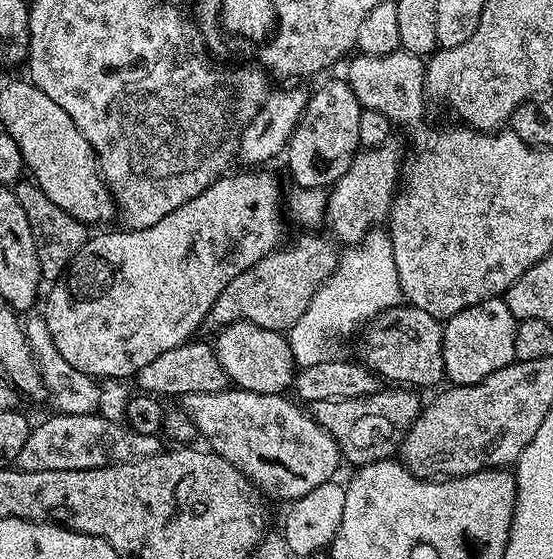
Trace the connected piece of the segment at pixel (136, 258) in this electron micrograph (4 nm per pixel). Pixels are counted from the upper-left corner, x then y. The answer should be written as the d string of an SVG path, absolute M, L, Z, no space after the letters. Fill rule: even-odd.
M269 169L241 170L245 171L239 172L238 175L233 175L234 173L222 175L207 189L203 189L203 193L199 193L199 197L187 201L187 205L179 205L179 209L175 209L175 213L167 213L167 217L163 217L163 221L155 221L155 225L151 225L147 229L138 231L120 229L121 231L105 231L102 235L94 234L92 238L95 241L95 250L105 251L105 255L109 255L109 259L113 259L113 263L117 263L117 267L121 267L121 271L117 271L117 287L113 287L109 299L104 299L96 305L70 305L65 291L60 291L56 285L48 288L49 300L46 301L45 308L43 308L47 329L51 329L51 337L55 340L59 353L63 353L64 359L71 365L75 365L75 369L79 369L79 373L87 373L98 380L120 379L125 381L128 380L128 375L129 378L136 376L137 371L143 369L143 365L148 365L150 361L155 361L155 357L159 357L159 353L167 353L167 349L175 349L179 345L190 342L196 336L193 334L199 329L202 330L207 313L211 309L211 305L215 305L219 293L223 293L223 289L227 289L227 285L231 285L231 281L235 281L235 277L239 277L239 273L251 269L251 265L255 265L260 259L267 257L272 251L276 251L282 246L281 234L285 231L284 225L281 224L283 195L281 199L281 187L277 184L276 177L269 172Z

